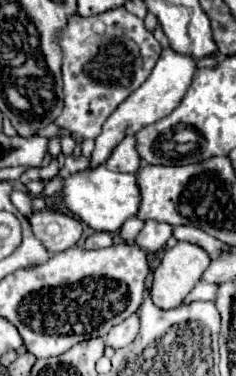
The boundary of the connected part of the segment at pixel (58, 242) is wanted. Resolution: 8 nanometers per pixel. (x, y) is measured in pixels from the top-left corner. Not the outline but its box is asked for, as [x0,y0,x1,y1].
[30,208,82,254]

